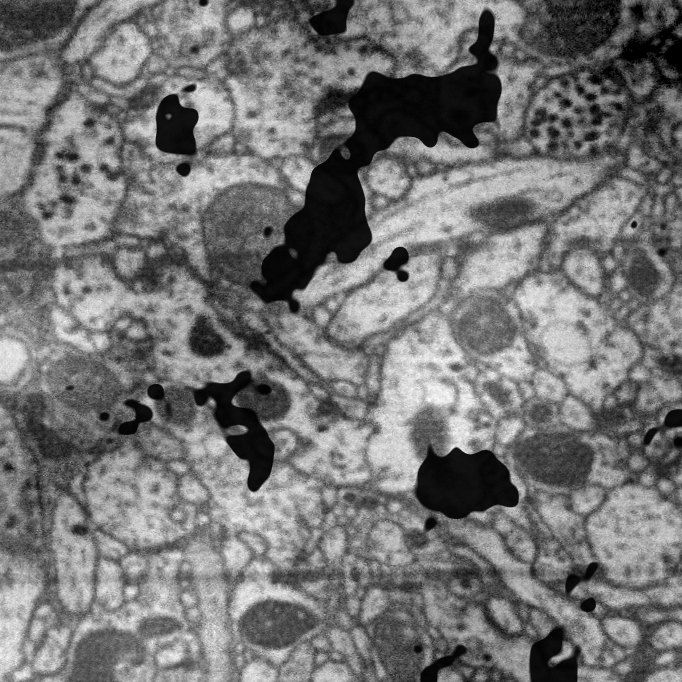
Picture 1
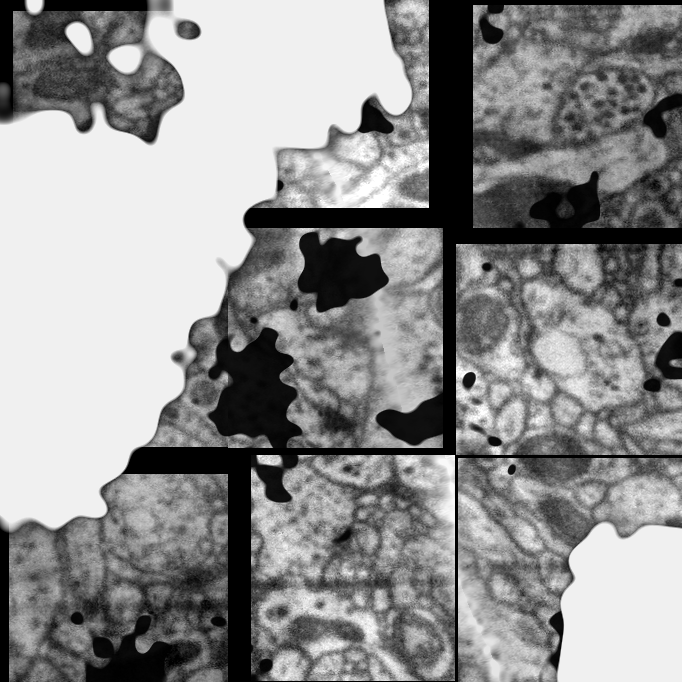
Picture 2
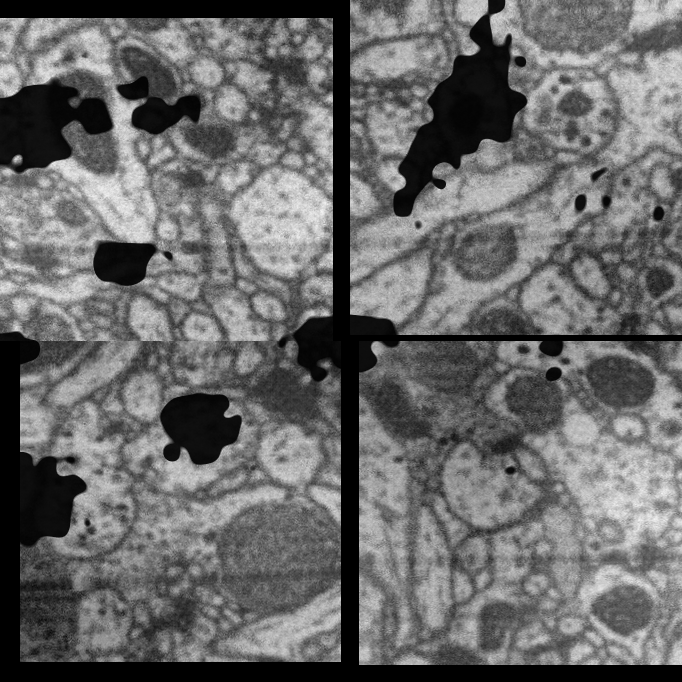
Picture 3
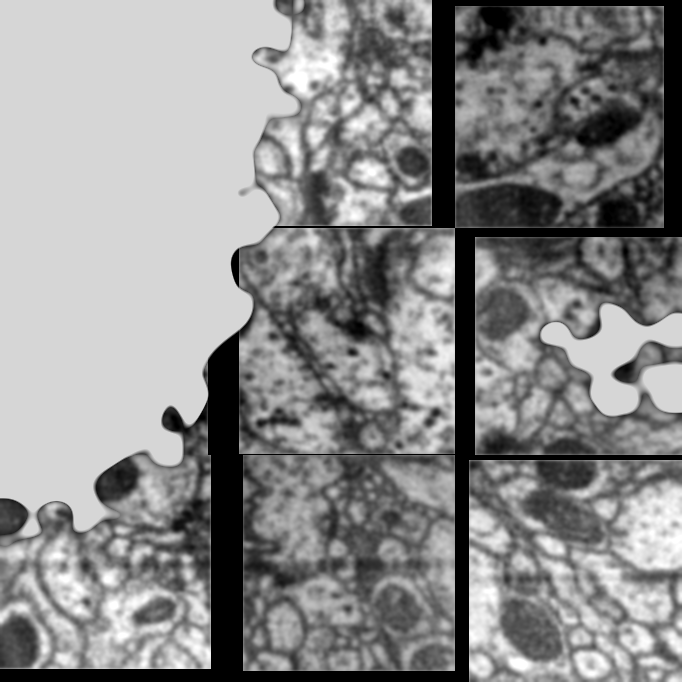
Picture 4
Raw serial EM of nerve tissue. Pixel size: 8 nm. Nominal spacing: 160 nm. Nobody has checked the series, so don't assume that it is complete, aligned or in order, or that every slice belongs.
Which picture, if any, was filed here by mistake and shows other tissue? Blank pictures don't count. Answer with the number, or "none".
none

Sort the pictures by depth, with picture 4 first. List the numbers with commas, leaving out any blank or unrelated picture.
4, 2, 1, 3

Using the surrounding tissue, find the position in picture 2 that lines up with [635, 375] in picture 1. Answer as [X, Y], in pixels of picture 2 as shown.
[633, 382]

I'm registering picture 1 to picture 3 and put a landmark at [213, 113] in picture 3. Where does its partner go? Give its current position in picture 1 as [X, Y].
[562, 436]

